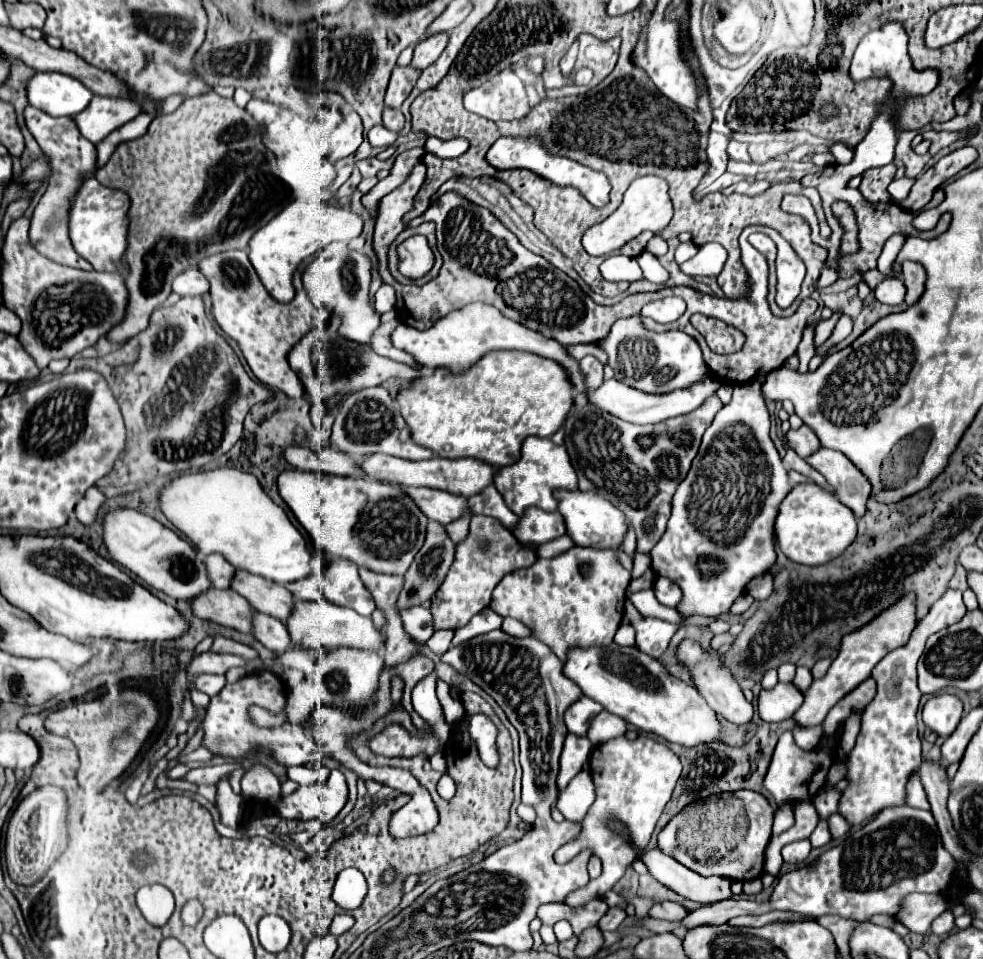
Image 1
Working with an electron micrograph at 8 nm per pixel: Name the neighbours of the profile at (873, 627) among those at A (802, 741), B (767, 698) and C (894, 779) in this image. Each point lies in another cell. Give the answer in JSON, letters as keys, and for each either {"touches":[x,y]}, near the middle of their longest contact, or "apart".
{"A":{"touches":[809,726]},"B":{"touches":[800,706]},"C":{"touches":[895,648]}}

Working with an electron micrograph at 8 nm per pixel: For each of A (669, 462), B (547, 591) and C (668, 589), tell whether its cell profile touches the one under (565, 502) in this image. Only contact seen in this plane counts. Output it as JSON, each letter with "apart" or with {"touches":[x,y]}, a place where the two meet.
{"A":{"touches":[607,500]},"B":{"touches":[596,546]},"C":"apart"}

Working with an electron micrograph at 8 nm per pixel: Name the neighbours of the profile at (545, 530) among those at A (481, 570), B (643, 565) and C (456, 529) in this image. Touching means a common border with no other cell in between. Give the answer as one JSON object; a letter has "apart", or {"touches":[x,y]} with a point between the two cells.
{"A":{"touches":[520,542]},"B":"apart","C":"apart"}

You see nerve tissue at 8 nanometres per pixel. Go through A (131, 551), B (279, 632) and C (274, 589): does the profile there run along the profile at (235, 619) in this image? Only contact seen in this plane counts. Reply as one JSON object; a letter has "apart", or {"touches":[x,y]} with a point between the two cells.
{"A":{"touches":[199,594]},"B":{"touches":[250,622]},"C":{"touches":[243,598]}}

